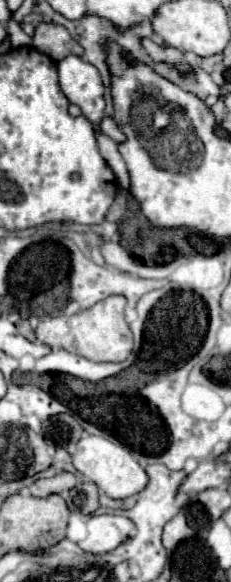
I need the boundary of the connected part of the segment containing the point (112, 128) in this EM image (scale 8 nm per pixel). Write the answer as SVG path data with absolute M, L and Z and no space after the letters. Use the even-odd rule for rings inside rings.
M106 116L106 120L102 120L102 132L106 132L106 136L110 136L116 142L124 140L122 132L118 132L118 124L112 118L108 118L108 116Z

